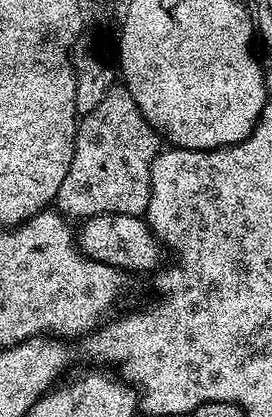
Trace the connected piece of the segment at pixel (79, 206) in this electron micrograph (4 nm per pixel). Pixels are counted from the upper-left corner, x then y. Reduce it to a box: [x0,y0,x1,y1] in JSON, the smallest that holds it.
[55,83,158,218]

